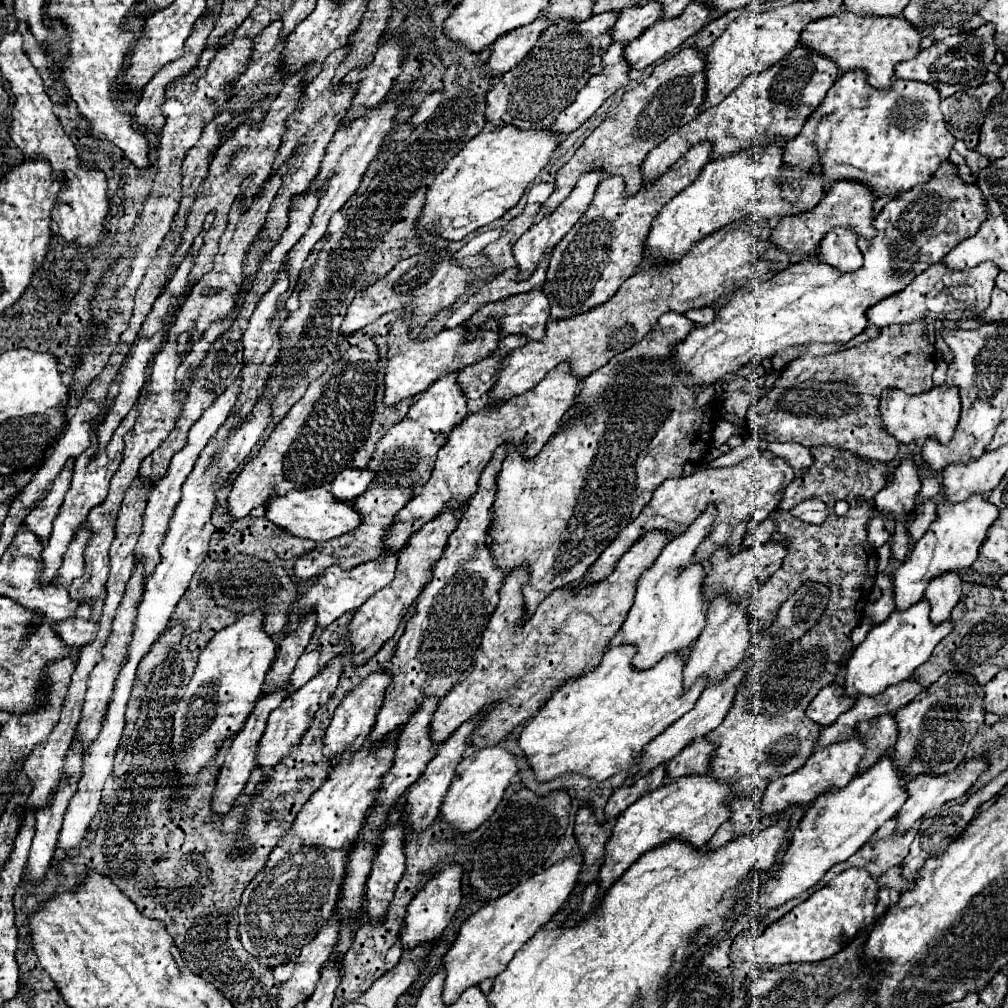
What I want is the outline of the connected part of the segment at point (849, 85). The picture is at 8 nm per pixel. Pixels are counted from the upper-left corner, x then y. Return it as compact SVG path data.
M846 72L806 120L802 132L786 142L784 166L794 172L796 180L820 164L824 192L838 180L852 180L868 184L876 200L884 196L896 198L928 182L950 156L956 140L948 132L938 106L940 96L930 84L894 80L890 88L876 90L868 88L864 72Z

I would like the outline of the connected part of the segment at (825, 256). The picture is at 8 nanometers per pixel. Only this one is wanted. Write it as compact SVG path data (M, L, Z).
M834 228L820 244L820 262L838 272L856 272L862 268L862 254L856 246L856 234L848 228Z

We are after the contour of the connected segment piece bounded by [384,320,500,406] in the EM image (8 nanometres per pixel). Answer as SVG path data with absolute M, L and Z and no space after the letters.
M398 320L388 334L388 364L384 376L384 406L396 406L400 400L416 396L428 390L438 378L448 372L458 372L470 364L484 360L496 346L498 338L492 330L480 330L472 342L464 344L466 328L458 326L454 330L442 330L426 342L416 342L408 338L408 326L404 320Z

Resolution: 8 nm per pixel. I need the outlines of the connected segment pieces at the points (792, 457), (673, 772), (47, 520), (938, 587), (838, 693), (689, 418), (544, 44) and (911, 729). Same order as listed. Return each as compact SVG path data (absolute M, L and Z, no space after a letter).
M770 442L766 446L774 456L778 458L784 458L792 468L796 470L806 470L812 466L812 454L808 448L804 448L802 444L796 444L796 442L786 442L786 444L780 444L780 442Z
M706 738L694 740L688 748L684 748L684 752L674 756L666 764L666 778L676 780L676 778L682 778L682 776L706 774L712 752L714 752L714 744L706 742Z
M40 504L40 506L38 506L36 510L32 510L32 512L28 514L28 518L24 520L24 522L26 522L26 528L40 538L42 546L48 544L48 538L50 538L50 534L52 534L52 520L56 518L56 514L58 514L58 508L48 508L48 506L42 506L42 504Z
M948 572L948 576L940 576L932 580L924 598L930 602L930 620L932 624L942 624L950 618L952 608L958 604L962 592L962 580L958 572Z
M830 684L830 686L822 688L818 692L818 696L810 702L806 716L820 726L830 726L832 722L836 722L836 718L842 712L850 710L856 704L856 700L842 696L842 690L844 688L838 684Z
M664 314L638 344L616 354L608 364L584 378L584 388L578 398L582 416L570 420L554 434L536 458L524 460L522 450L514 448L502 462L496 480L498 488L490 532L492 556L496 568L504 574L528 566L528 582L522 586L528 616L536 612L538 604L552 590L580 582L620 530L638 518L642 508L650 502L652 492L664 480L688 476L702 468L712 442L712 430L720 422L720 408L716 408L716 400L704 408L694 408L702 388L688 388L672 374L676 364L672 362L670 350L676 342L684 340L692 328L694 324L684 318L684 314Z
M616 12L590 16L580 24L552 24L546 28L530 58L524 58L516 68L506 72L492 84L486 94L486 122L492 126L516 126L520 130L546 130L554 124L556 116L568 108L578 90L588 84L588 78L604 68L602 54L610 46L610 28L618 20Z
M944 674L936 684L932 684L928 690L920 692L908 706L900 708L900 712L894 714L896 724L898 724L898 742L894 746L894 766L904 774L904 780L916 778L920 774L926 776L942 776L952 772L964 758L970 746L970 740L976 736L978 726L984 722L984 692L982 686L976 684L972 676L960 676L960 674Z

